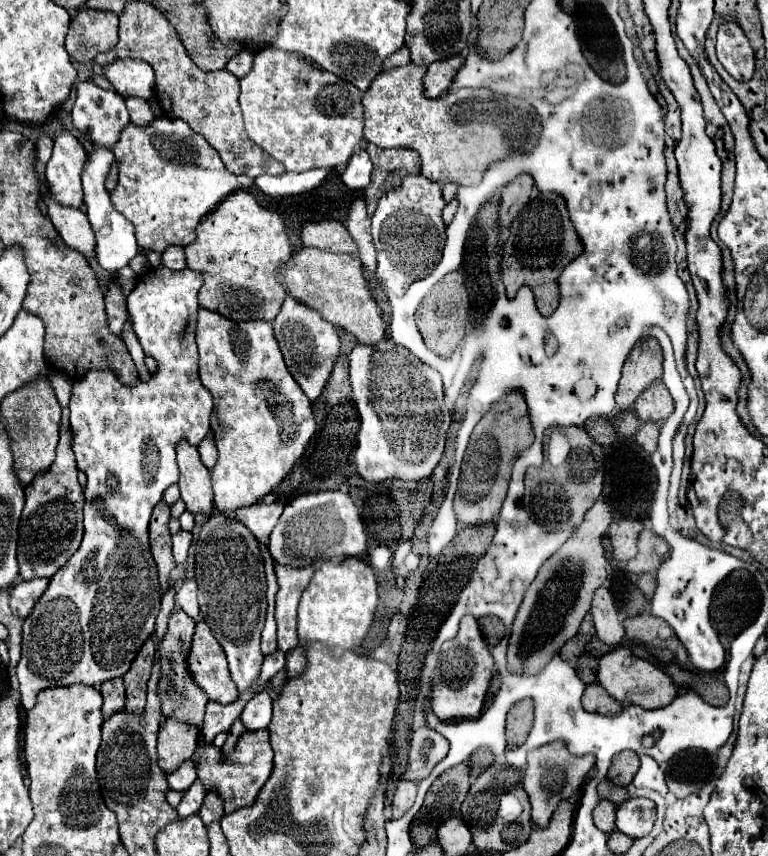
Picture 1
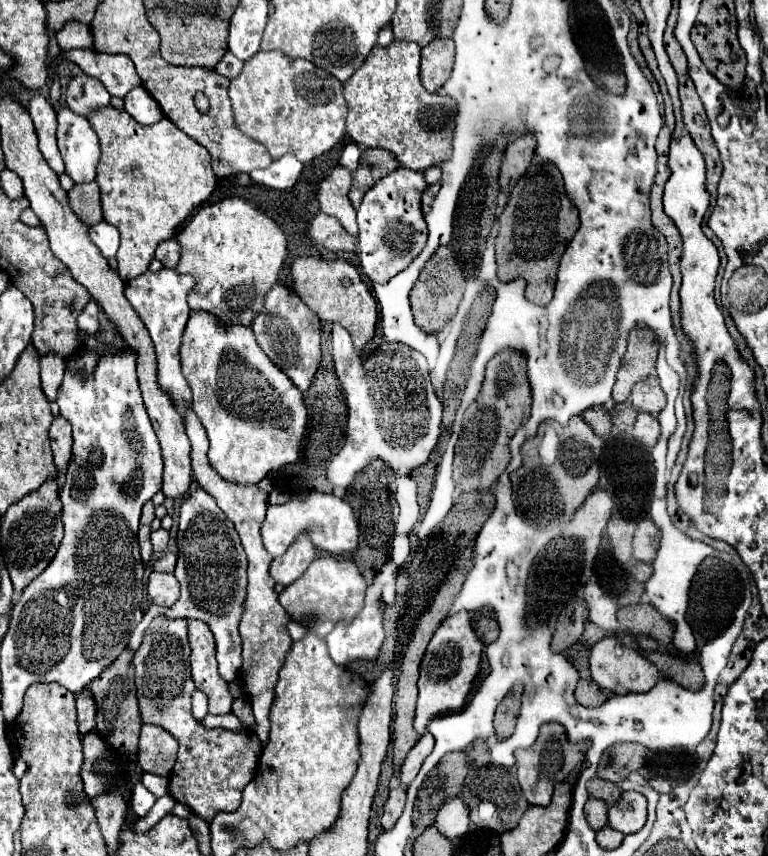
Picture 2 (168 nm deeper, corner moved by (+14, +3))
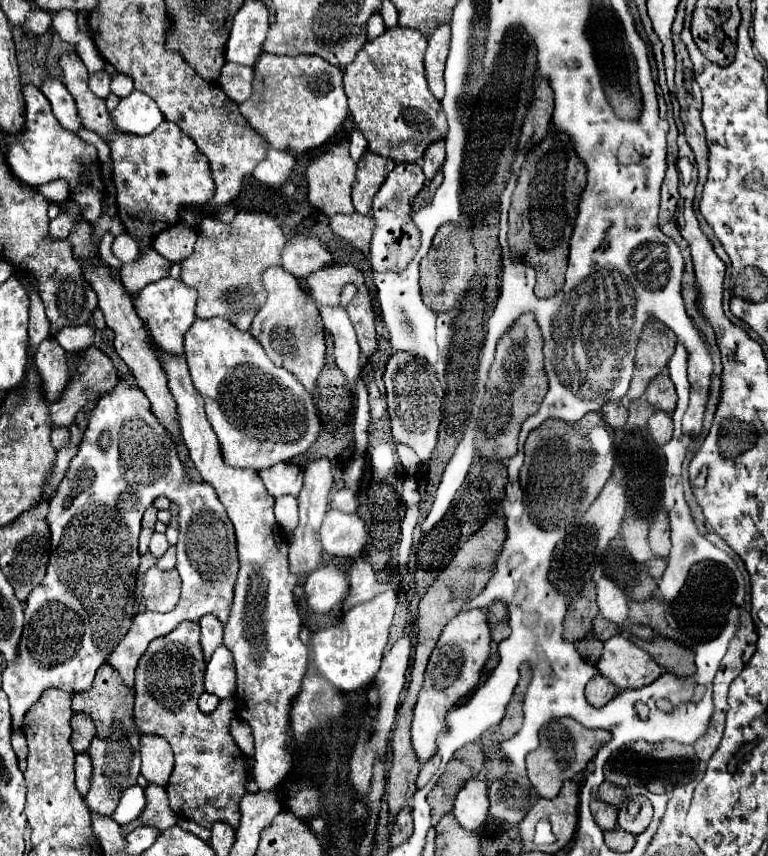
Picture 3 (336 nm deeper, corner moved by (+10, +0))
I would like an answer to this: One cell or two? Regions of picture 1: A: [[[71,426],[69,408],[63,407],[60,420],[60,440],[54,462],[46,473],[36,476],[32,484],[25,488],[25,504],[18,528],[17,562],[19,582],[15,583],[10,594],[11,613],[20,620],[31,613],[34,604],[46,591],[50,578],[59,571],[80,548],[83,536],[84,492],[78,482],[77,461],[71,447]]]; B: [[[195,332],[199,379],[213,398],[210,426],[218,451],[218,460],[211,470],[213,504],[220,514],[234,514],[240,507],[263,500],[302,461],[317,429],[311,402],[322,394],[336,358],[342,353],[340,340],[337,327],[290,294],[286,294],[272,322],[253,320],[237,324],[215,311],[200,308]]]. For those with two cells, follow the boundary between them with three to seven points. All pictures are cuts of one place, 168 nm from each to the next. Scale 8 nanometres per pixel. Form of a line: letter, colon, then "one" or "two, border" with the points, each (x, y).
A: two, border (49, 578), (34, 578), (20, 579)
B: two, border (271, 322), (273, 336), (276, 339), (283, 361), (300, 389), (311, 401)

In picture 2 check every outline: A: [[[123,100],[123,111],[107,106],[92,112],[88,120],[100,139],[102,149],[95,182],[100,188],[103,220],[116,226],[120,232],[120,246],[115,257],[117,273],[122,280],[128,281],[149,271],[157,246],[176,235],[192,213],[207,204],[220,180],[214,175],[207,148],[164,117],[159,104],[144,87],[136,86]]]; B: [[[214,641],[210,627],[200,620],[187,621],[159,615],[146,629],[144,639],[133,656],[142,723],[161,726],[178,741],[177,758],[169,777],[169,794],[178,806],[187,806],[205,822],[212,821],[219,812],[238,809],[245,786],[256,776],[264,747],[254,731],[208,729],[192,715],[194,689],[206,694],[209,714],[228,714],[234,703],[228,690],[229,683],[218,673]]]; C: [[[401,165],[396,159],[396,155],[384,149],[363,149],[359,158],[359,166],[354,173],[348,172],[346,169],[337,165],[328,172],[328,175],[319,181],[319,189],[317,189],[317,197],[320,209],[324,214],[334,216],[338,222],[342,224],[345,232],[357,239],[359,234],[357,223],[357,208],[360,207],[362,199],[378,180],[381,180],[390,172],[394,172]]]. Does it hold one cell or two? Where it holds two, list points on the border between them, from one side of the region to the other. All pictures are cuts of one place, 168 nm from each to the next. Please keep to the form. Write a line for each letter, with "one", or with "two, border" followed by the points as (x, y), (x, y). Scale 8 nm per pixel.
A: two, border (123, 111), (142, 124), (151, 124), (164, 117)
B: two, border (187, 621), (186, 634), (190, 650), (188, 660), (190, 675), (195, 688)
C: two, border (352, 173), (347, 196), (356, 209)

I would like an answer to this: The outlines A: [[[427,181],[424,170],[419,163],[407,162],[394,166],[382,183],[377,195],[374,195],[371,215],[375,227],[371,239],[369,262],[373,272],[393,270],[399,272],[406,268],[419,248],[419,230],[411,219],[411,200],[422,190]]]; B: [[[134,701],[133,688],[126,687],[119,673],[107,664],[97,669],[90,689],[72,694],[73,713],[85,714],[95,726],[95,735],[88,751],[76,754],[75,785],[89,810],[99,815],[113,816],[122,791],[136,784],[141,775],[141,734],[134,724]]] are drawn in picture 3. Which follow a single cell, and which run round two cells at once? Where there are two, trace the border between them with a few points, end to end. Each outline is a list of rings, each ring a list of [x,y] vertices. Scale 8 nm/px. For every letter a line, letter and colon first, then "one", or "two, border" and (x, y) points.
A: one
B: two, border (86, 753), (90, 761), (91, 770), (89, 785), (83, 796)

